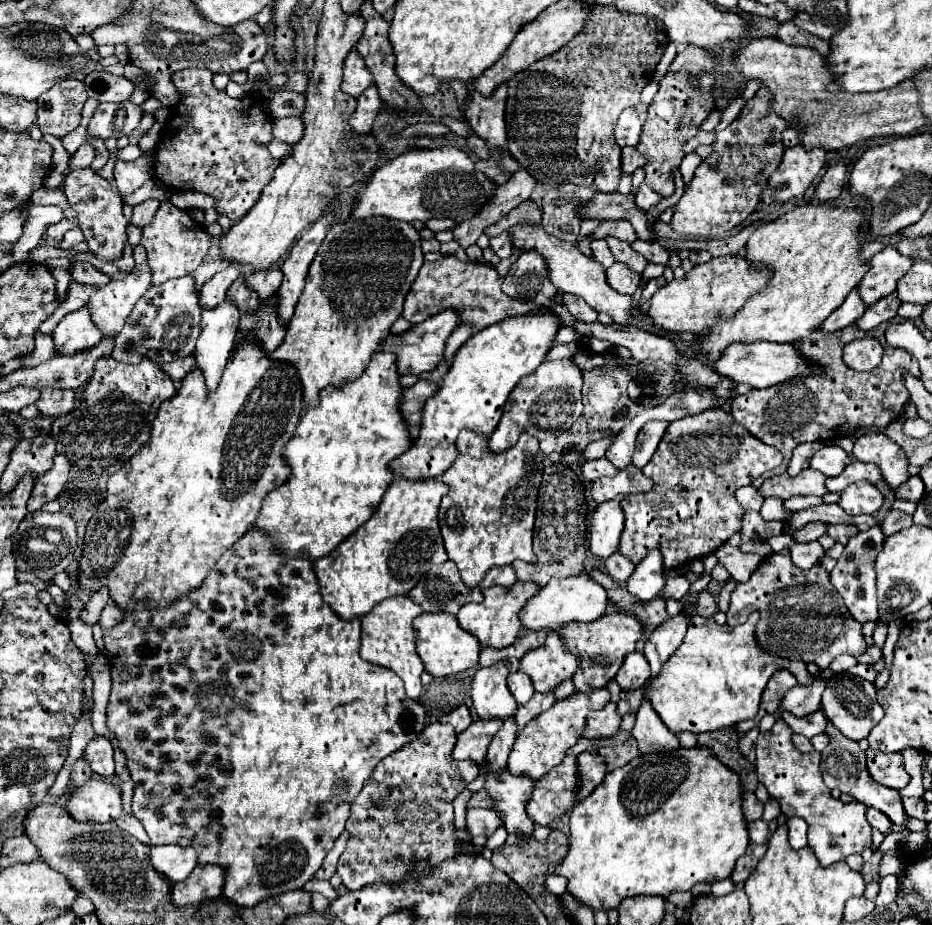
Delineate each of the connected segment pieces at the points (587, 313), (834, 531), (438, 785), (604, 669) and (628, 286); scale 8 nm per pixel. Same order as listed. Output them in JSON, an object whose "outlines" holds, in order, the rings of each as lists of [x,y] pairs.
{"outlines":[[[[561,293],[561,303],[567,307],[567,311],[569,311],[575,319],[587,321],[587,323],[597,321],[597,311],[593,311],[593,307],[589,307],[581,297],[569,295],[569,293]]],[[[827,525],[827,535],[833,537],[835,541],[839,541],[841,545],[847,545],[849,537],[853,537],[857,533],[855,525]]],[[[435,721],[423,729],[419,739],[385,757],[365,781],[365,787],[357,799],[353,799],[353,809],[345,825],[345,831],[349,831],[349,843],[337,863],[337,873],[349,891],[357,891],[381,879],[385,879],[385,883],[401,883],[405,875],[421,875],[421,871],[439,867],[445,859],[453,859],[453,855],[457,855],[451,803],[471,781],[477,779],[479,767],[469,761],[453,761],[451,751],[455,747],[455,739],[457,733],[453,727]]],[[[617,611],[611,615],[603,615],[593,623],[569,623],[559,629],[559,635],[565,649],[579,659],[579,669],[573,677],[573,683],[577,691],[585,693],[605,687],[617,675],[625,655],[635,649],[635,643],[641,637],[641,623],[633,615]]],[[[613,263],[605,271],[605,275],[607,275],[607,283],[617,293],[623,293],[623,295],[633,295],[641,283],[641,277],[635,275],[633,271],[629,271],[629,267],[621,267],[621,263]]]]}

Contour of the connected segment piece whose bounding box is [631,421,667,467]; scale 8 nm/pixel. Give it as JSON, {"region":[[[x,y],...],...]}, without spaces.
{"region":[[[649,421],[643,425],[643,429],[637,435],[637,445],[635,445],[635,453],[633,453],[633,465],[637,467],[645,467],[649,463],[649,459],[653,457],[663,433],[667,429],[667,421]]]}

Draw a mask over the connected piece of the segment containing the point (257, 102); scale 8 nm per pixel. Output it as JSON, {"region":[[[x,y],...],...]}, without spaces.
{"region":[[[183,69],[173,73],[171,81],[181,93],[181,101],[175,105],[173,117],[167,123],[167,135],[153,151],[155,177],[171,191],[199,191],[215,199],[213,209],[219,215],[229,217],[231,223],[239,221],[259,199],[263,187],[273,177],[279,159],[271,157],[267,145],[273,141],[273,119],[267,111],[267,103],[259,93],[245,93],[241,99],[229,97],[225,91],[213,87],[213,75],[207,69]]]}

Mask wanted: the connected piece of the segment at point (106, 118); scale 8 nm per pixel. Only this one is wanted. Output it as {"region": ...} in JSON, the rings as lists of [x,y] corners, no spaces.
{"region":[[[131,101],[125,103],[101,103],[97,111],[93,113],[89,125],[87,125],[87,135],[89,141],[95,139],[117,139],[121,135],[129,135],[141,121],[141,107],[133,105]]]}

